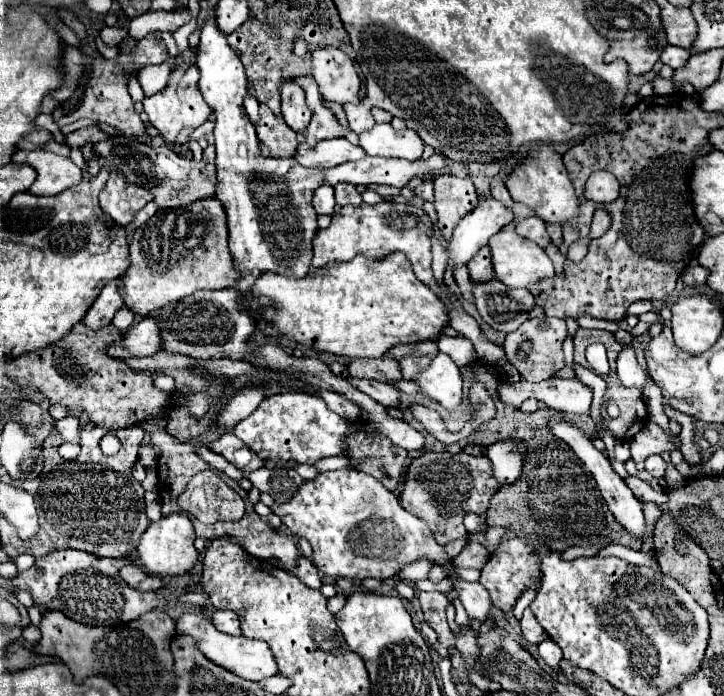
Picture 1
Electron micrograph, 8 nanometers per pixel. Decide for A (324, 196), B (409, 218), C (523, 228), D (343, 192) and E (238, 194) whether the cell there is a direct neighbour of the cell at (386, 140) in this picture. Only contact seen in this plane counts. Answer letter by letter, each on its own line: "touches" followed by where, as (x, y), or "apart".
A: apart
B: apart
C: apart
D: apart
E: touches (392, 157)

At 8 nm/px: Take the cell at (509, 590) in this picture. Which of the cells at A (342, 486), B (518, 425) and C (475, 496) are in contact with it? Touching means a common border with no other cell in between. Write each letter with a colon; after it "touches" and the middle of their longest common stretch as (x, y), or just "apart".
A: touches (487, 590)
B: touches (526, 538)
C: apart

